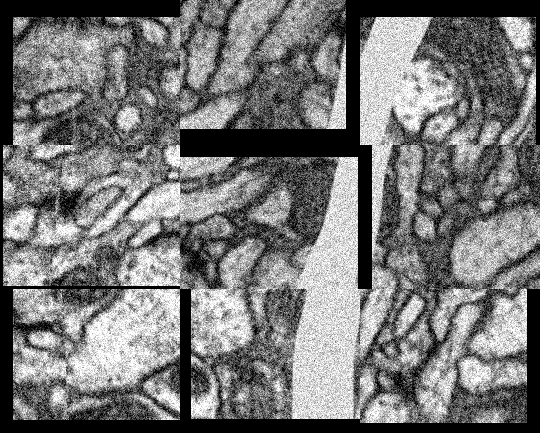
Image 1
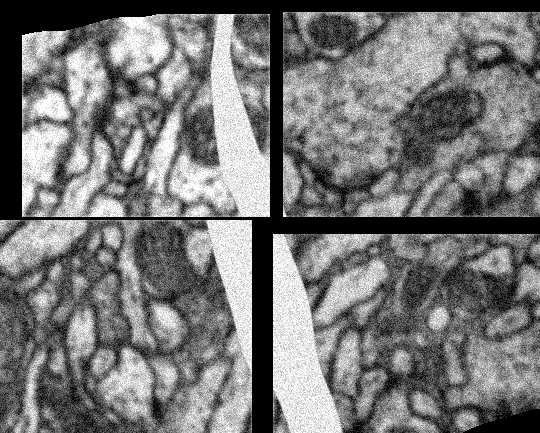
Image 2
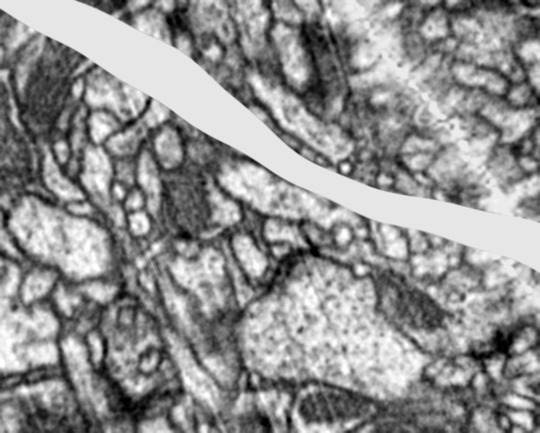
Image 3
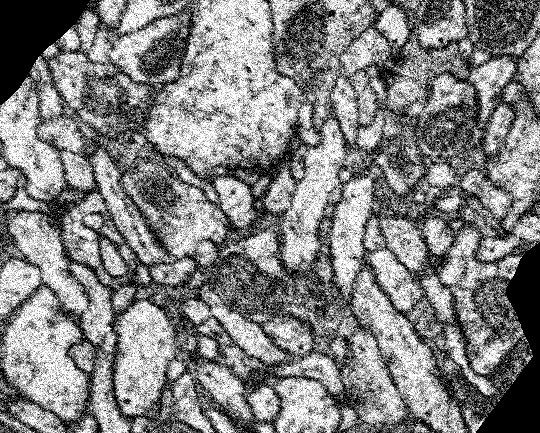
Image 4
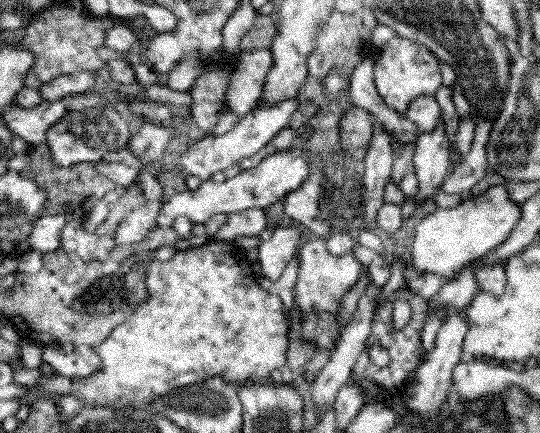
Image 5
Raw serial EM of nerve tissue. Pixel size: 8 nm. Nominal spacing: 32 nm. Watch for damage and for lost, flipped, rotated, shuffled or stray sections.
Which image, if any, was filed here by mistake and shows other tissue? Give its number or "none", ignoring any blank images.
none

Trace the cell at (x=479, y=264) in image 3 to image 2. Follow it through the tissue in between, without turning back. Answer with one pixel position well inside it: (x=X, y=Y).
(x=522, y=173)

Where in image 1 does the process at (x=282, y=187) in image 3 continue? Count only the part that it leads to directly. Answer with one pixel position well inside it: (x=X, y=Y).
(x=169, y=200)

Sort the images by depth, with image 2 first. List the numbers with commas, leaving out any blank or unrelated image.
2, 1, 4, 5, 3

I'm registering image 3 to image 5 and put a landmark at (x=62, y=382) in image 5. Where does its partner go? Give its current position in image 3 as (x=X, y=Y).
(x=464, y=391)

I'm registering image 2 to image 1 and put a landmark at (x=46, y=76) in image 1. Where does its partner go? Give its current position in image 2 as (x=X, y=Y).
(x=525, y=346)

